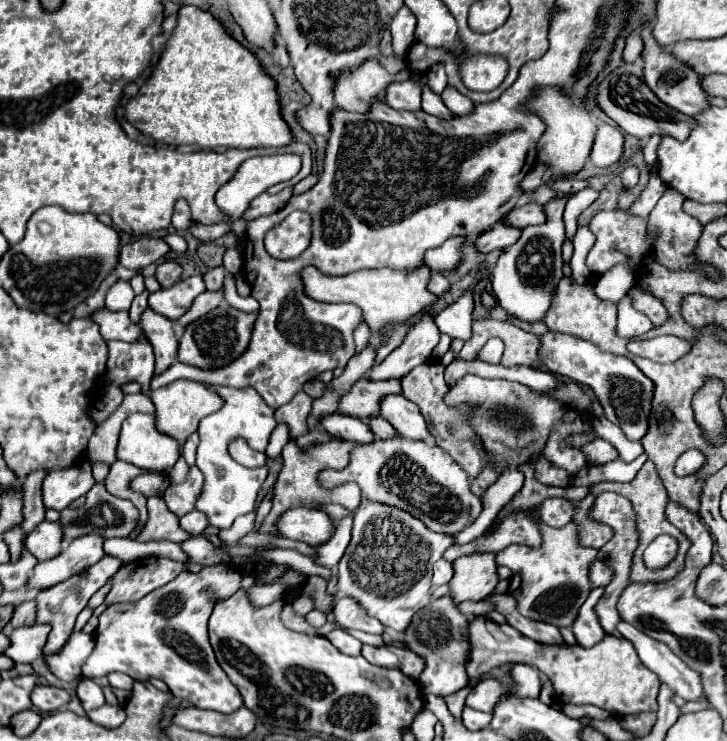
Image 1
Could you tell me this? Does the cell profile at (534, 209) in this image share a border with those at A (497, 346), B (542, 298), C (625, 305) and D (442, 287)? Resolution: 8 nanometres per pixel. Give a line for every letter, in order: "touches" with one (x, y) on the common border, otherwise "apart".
A: apart
B: touches (539, 224)
C: apart
D: apart

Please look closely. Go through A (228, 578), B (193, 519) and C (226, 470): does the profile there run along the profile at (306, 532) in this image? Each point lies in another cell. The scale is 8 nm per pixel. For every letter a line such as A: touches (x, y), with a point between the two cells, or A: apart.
A: apart
B: apart
C: apart

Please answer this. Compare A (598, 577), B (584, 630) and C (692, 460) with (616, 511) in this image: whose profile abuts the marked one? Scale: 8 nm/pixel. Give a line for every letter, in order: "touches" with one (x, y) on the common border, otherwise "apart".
A: touches (611, 568)
B: touches (597, 613)
C: apart

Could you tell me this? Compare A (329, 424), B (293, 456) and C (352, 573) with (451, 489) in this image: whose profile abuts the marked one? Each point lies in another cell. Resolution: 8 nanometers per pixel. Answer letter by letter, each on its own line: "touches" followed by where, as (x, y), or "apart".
A: touches (365, 443)
B: touches (339, 469)
C: touches (411, 514)

